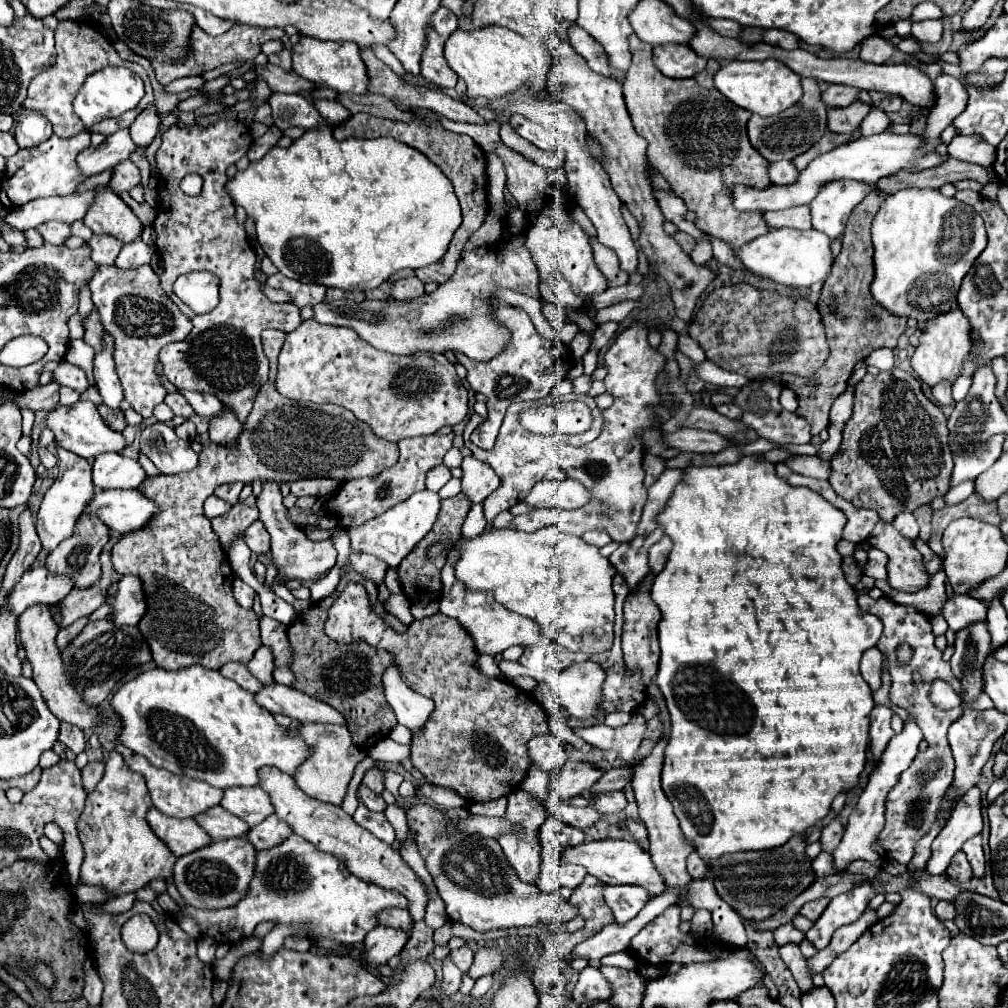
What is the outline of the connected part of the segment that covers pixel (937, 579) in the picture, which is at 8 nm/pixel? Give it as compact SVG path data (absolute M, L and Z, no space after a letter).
M944 568L931 576L930 583L926 589L921 589L917 593L898 592L890 587L887 579L875 580L875 586L878 587L884 595L888 595L898 604L905 604L911 606L924 614L931 617L941 615L941 609L947 600L945 591L946 574Z

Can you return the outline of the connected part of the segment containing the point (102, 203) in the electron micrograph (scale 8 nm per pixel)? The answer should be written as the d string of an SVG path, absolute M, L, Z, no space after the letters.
M98 187L98 197L96 197L94 205L90 207L90 211L86 213L84 225L90 227L94 235L112 235L112 237L120 239L122 243L132 243L142 233L142 223L138 221L138 217L110 187Z

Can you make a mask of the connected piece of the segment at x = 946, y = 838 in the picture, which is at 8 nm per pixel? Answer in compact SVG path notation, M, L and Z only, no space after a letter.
M968 789L956 803L948 823L932 843L932 857L928 861L926 873L942 875L950 859L962 849L964 841L982 831L982 797L980 789Z

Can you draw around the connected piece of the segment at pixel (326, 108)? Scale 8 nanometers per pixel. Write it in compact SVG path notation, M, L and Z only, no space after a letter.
M319 99L314 101L314 105L331 125L343 123L352 116L352 114L336 100Z

